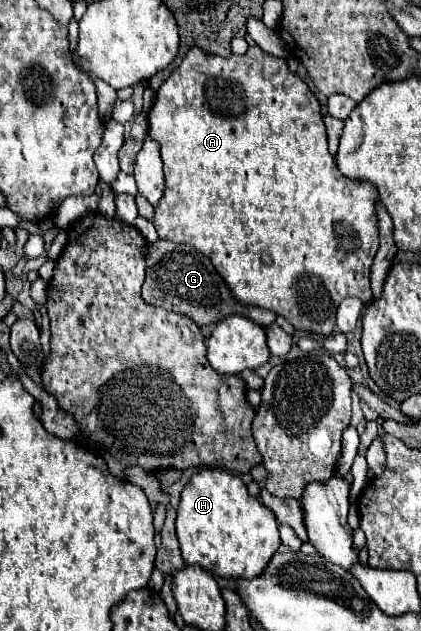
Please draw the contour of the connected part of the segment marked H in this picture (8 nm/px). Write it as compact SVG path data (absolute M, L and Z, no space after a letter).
M202 468L182 490L176 532L186 564L198 564L222 578L260 576L280 546L276 516L260 498L248 494L246 484L228 470Z

